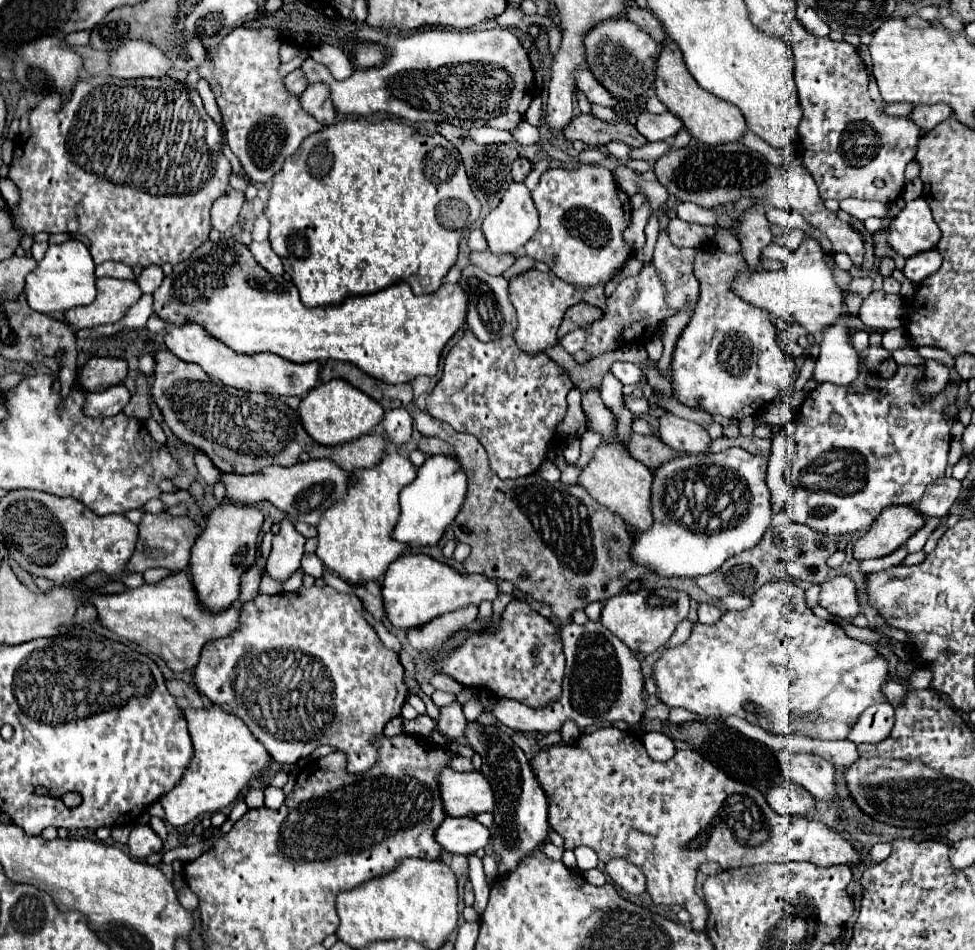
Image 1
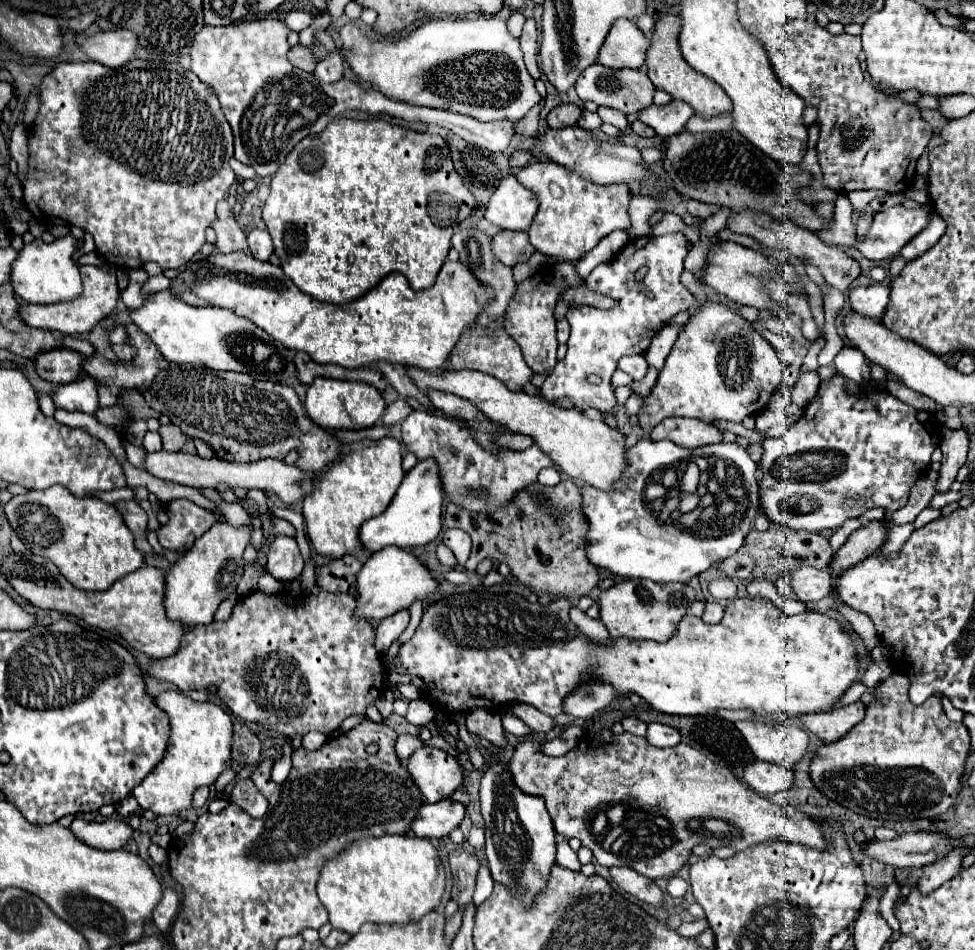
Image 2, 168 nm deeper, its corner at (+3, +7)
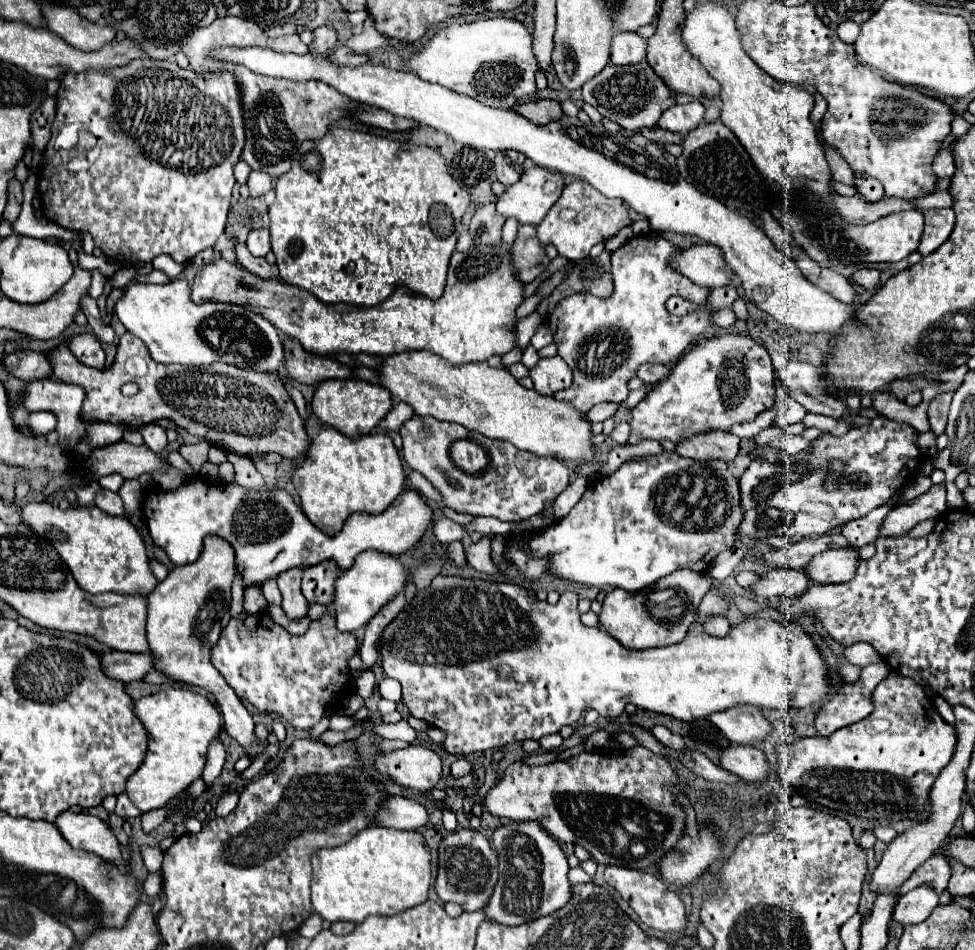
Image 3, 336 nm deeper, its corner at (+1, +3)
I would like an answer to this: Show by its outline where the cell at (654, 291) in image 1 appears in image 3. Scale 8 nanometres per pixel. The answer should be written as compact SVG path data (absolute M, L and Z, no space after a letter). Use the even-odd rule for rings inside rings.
M658 232L634 236L616 252L612 252L614 294L610 298L596 298L590 294L566 296L548 314L548 328L554 334L558 356L572 368L570 388L558 390L554 398L566 400L578 412L586 414L600 402L622 404L628 396L628 380L644 362L676 364L682 354L706 338L712 326L712 310L696 308L682 316L672 316L666 310L670 296L680 296L696 306L704 306L710 288L702 288L668 266L668 258L676 246Z

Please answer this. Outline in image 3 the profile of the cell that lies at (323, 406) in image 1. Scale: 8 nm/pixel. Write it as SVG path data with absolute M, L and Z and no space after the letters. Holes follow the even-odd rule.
M344 378L344 380L326 380L322 382L312 398L312 412L322 420L322 424L328 424L342 432L344 436L358 438L362 434L370 434L380 420L388 414L392 408L392 394L378 384L370 384L356 378Z

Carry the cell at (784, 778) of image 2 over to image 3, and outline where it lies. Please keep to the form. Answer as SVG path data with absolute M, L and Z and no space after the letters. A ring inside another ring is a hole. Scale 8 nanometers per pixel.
M732 744L720 752L720 764L750 784L758 784L768 776L768 762L758 746Z

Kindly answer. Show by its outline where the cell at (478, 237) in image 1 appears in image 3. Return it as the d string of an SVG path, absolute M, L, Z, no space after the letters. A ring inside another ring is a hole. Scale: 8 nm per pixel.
M508 218L508 220L506 220L506 224L504 224L504 228L502 228L502 240L504 240L506 244L512 244L512 240L514 240L514 238L516 238L516 234L518 234L518 228L520 228L518 220Z

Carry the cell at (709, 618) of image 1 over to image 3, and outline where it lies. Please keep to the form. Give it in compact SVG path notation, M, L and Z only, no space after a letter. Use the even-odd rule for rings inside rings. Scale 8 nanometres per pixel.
M714 616L704 624L704 632L710 636L726 636L730 630L730 624L724 616Z

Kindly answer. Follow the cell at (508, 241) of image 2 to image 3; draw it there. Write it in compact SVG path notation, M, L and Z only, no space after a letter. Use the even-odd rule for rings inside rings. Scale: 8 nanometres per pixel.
M520 226L518 238L512 244L512 258L518 268L518 278L524 284L530 284L544 274L550 258L546 256L546 250L538 240L534 226Z

